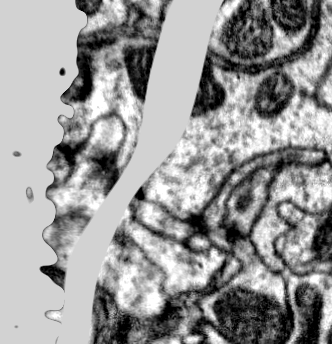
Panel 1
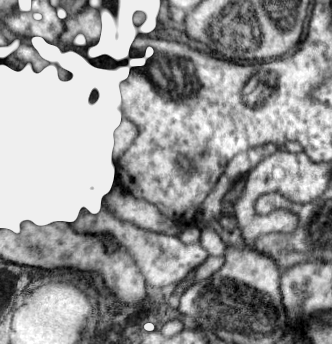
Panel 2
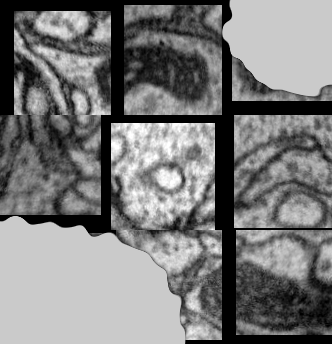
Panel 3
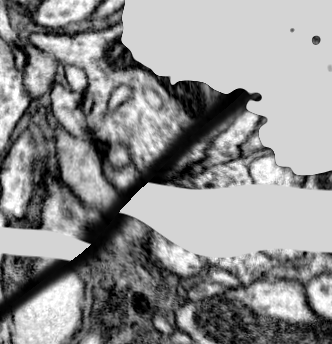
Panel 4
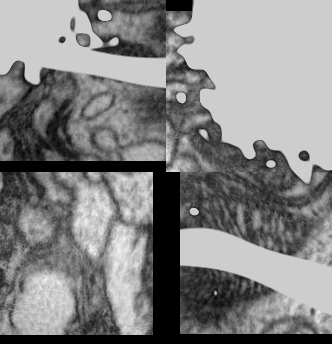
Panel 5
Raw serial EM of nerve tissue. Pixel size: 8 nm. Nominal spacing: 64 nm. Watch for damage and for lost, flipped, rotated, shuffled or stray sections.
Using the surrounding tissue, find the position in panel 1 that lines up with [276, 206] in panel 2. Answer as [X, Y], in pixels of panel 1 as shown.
[291, 213]

